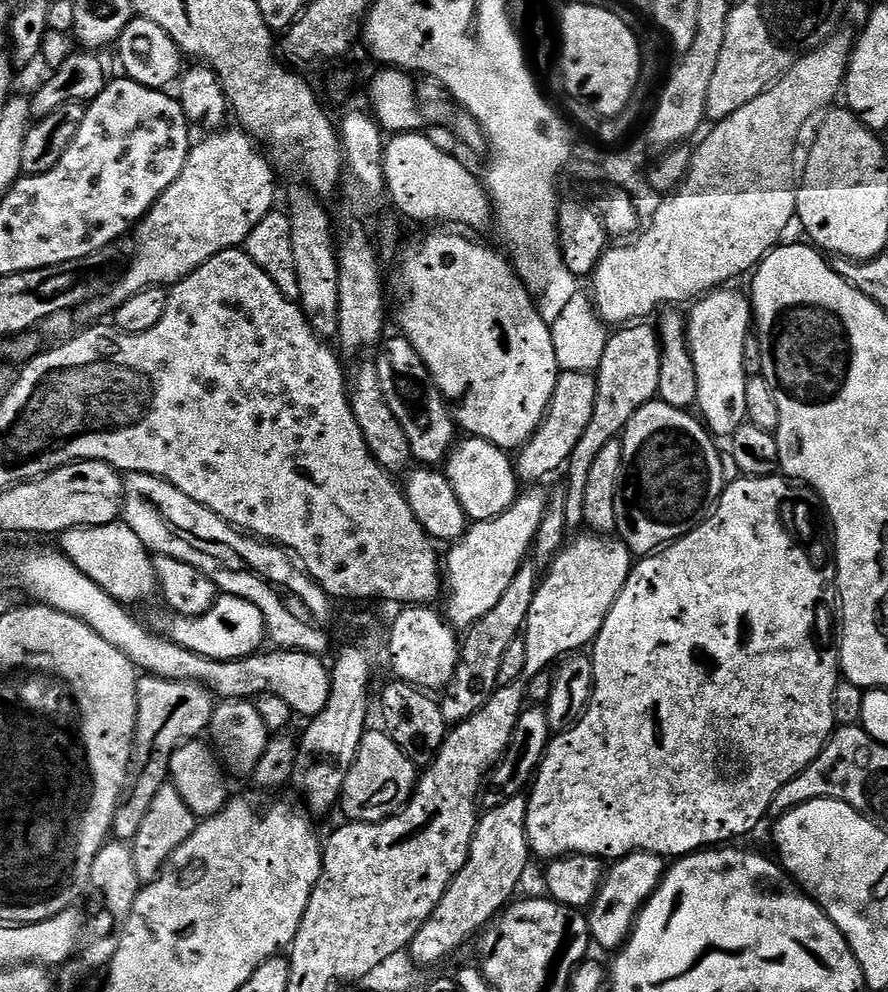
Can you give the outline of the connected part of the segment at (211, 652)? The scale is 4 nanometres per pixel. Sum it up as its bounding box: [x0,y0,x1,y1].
[166,595,268,660]

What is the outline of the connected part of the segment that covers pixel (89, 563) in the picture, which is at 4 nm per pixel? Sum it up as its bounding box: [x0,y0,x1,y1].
[59,522,158,606]

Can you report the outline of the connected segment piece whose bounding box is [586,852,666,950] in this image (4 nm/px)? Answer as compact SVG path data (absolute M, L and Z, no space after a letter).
M629 852L619 857L616 864L607 869L604 879L600 881L600 888L587 909L588 928L592 932L593 941L604 948L616 950L623 945L633 926L636 925L636 916L644 908L644 904L652 896L660 884L666 871L665 857L653 852Z

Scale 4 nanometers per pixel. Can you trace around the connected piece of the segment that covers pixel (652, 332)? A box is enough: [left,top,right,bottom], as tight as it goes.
[566,322,660,530]

